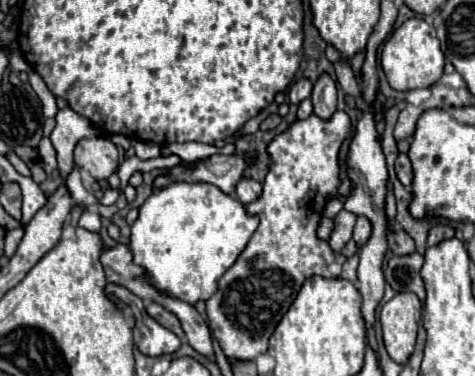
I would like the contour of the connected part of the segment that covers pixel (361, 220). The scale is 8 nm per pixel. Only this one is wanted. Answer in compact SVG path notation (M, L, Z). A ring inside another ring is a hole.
M358 217L358 219L356 219L356 225L354 225L354 235L352 235L352 239L354 239L358 245L364 245L364 243L368 241L368 237L370 237L370 231L372 231L370 221L368 221L366 217Z

